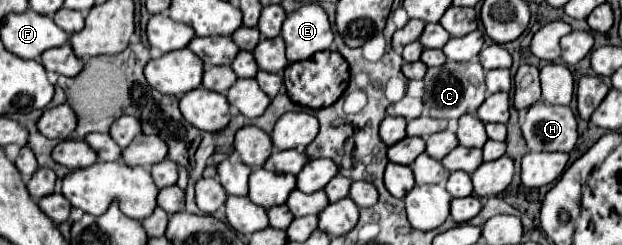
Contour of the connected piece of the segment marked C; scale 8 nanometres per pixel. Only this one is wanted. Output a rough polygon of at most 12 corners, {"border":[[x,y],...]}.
{"border":[[480,62],[428,68],[432,118],[476,114],[486,98]]}

